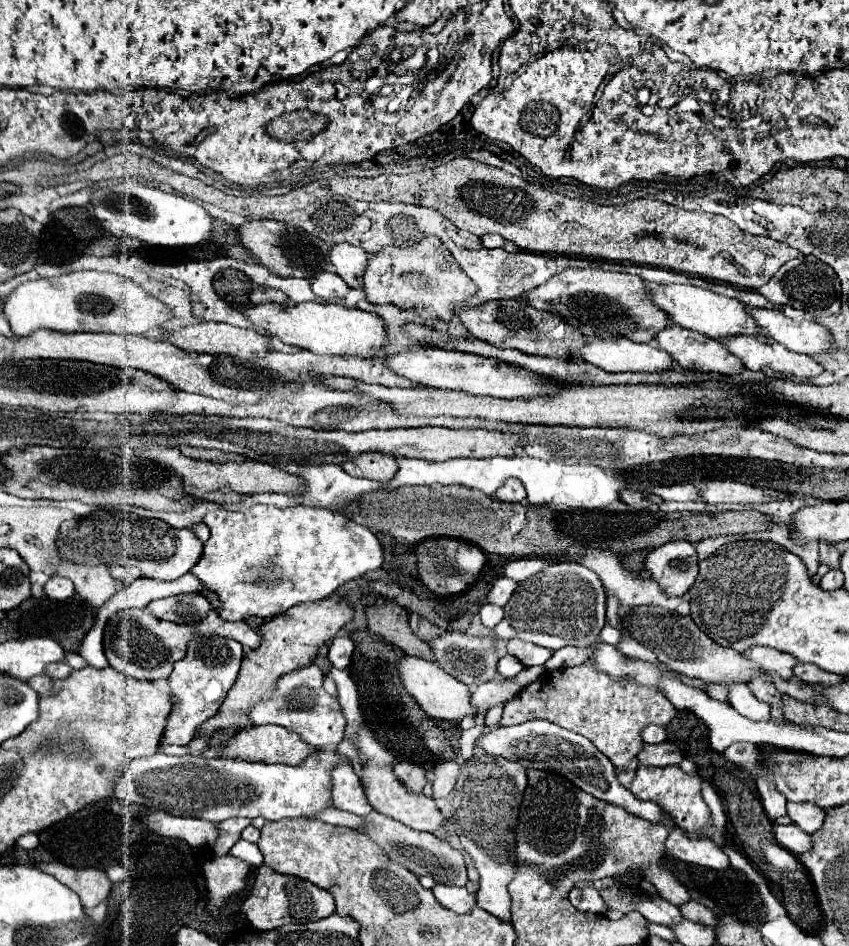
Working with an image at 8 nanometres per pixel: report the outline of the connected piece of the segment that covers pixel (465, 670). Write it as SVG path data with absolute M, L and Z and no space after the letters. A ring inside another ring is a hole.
M439 632L431 640L427 640L429 648L435 654L437 664L451 676L455 676L459 682L463 682L469 688L475 688L483 682L489 682L497 674L497 652L495 652L495 638L493 636L471 636L467 632Z

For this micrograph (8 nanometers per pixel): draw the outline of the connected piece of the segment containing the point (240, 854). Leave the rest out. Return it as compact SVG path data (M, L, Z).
M244 840L238 841L231 848L230 854L241 860L245 860L252 867L259 867L263 864L263 855L261 854L257 844Z

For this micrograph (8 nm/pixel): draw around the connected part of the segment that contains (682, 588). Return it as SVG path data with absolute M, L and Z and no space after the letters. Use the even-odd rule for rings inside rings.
M667 542L645 558L645 570L667 596L683 596L697 578L697 552L691 542Z

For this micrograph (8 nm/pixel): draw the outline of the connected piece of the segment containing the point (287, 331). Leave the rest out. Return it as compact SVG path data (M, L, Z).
M259 304L247 310L247 318L265 332L281 338L285 344L301 346L319 356L375 358L377 350L389 344L387 322L381 316L359 308L347 308L343 304Z

